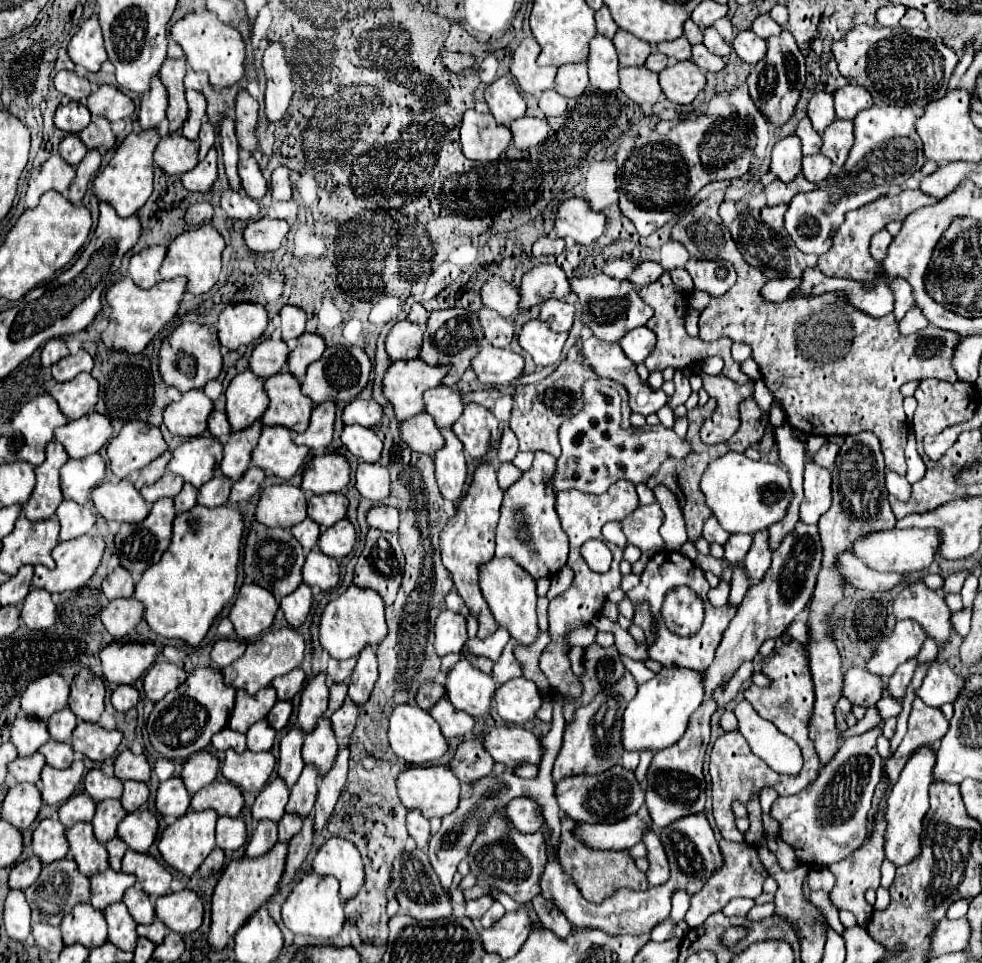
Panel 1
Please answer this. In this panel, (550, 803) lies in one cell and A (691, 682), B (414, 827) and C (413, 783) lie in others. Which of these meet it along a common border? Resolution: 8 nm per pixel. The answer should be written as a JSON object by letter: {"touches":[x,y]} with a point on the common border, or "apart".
{"A":"apart","B":{"touches":[428,843]},"C":{"touches":[452,811]}}

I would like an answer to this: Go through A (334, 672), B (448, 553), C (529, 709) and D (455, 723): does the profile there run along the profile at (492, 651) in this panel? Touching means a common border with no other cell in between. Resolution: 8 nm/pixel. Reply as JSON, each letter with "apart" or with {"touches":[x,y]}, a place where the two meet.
{"A":"apart","B":{"touches":[487,636]},"C":"apart","D":"apart"}

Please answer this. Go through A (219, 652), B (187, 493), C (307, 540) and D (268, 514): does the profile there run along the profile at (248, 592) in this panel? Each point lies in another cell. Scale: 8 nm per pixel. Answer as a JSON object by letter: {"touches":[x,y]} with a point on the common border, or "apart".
{"A":{"touches":[240,638]},"B":"apart","C":"apart","D":"apart"}

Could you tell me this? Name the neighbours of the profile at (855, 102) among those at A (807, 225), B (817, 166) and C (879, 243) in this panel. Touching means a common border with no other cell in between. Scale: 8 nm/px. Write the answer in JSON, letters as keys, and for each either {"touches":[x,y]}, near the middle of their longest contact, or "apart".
{"A":{"touches":[861,110]},"B":"apart","C":"apart"}

